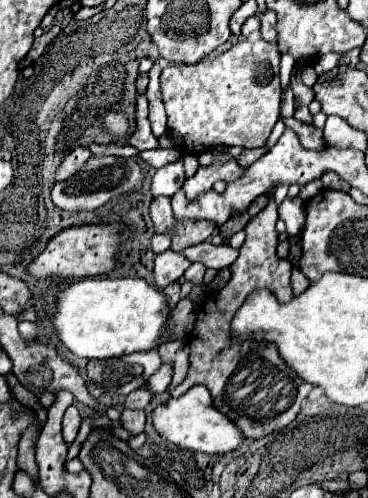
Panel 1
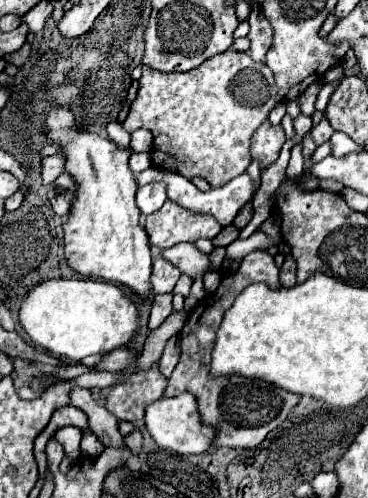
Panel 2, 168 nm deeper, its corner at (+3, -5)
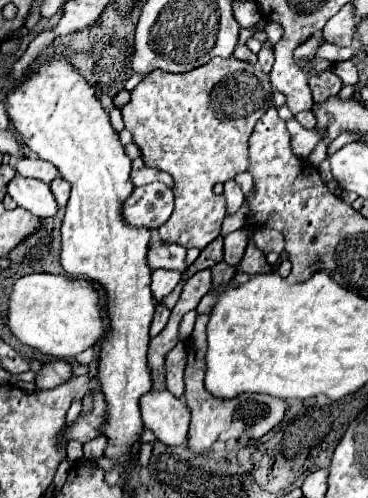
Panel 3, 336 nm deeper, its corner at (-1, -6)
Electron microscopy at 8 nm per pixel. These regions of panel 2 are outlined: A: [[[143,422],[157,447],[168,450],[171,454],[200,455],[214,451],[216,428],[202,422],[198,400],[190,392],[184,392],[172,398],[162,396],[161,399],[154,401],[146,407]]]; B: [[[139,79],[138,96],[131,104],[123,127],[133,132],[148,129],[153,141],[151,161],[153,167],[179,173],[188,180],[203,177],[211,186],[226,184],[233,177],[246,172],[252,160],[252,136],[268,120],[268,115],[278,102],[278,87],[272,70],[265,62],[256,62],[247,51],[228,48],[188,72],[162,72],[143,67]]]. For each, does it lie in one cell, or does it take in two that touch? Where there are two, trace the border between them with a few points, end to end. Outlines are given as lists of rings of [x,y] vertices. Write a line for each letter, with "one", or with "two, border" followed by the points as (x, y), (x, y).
A: one
B: one

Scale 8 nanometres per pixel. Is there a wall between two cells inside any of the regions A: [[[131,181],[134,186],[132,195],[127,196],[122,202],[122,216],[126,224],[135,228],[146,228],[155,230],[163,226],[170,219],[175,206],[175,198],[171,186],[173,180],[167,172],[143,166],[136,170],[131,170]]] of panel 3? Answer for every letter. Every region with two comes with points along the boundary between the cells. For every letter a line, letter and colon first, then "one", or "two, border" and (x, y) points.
A: two, border (134, 187), (157, 180), (170, 187)

